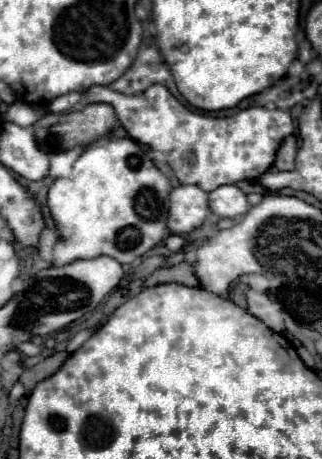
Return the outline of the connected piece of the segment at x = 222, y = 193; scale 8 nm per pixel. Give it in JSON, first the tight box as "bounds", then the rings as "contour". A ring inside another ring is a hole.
{"bounds":[209,185,249,219],"contour":[[[223,185],[209,193],[209,207],[217,217],[235,219],[249,211],[249,201],[237,185]]]}

